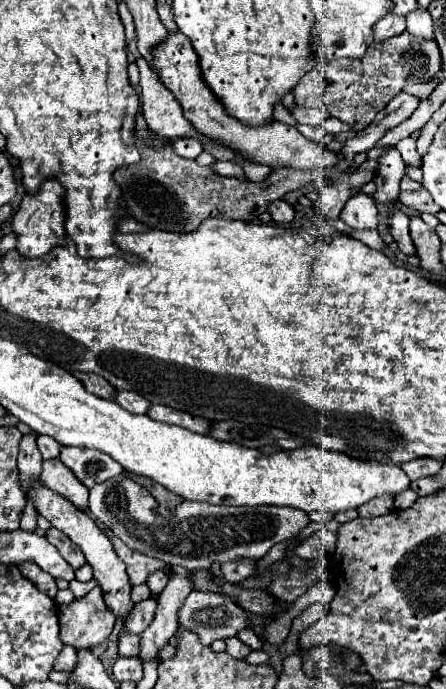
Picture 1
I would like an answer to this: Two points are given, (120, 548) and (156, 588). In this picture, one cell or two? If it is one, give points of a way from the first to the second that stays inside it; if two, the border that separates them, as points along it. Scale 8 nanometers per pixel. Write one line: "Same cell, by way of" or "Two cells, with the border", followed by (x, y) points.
Two cells, with the border (146, 582), (147, 578), (153, 572), (164, 569)

